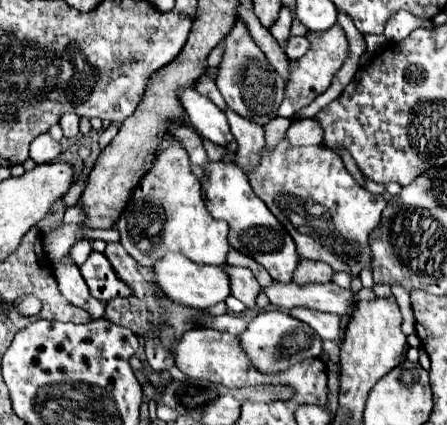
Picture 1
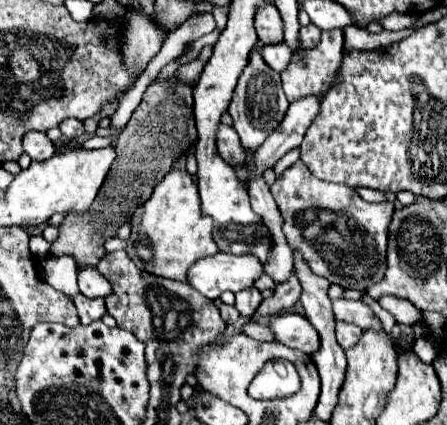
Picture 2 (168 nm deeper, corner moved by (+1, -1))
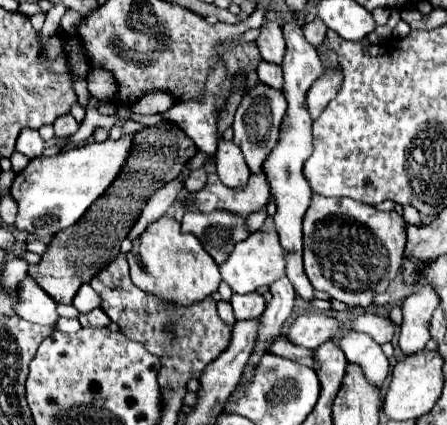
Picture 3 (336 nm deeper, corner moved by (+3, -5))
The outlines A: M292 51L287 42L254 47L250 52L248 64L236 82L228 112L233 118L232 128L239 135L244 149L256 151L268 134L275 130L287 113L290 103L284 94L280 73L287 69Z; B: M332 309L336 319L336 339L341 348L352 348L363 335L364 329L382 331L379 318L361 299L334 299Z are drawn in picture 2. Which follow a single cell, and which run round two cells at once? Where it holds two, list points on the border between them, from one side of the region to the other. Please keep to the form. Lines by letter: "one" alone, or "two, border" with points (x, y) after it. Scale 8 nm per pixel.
A: two, border (260, 48), (259, 51), (262, 59), (279, 73)
B: two, border (336, 321), (344, 320), (355, 323), (363, 329)

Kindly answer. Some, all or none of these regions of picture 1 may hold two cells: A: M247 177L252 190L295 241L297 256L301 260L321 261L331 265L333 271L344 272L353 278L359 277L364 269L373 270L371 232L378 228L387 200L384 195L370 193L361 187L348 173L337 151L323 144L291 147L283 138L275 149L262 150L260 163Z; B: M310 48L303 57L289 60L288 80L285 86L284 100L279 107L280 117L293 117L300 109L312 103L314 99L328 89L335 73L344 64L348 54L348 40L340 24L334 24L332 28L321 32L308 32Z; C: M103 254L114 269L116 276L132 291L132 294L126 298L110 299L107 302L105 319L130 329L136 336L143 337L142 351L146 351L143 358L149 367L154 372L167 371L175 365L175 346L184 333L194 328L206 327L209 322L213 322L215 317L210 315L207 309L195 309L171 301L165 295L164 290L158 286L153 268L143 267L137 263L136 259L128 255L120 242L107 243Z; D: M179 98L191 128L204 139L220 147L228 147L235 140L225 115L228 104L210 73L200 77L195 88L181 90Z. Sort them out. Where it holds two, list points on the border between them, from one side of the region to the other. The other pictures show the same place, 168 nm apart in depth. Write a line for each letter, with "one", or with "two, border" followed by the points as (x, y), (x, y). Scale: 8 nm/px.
A: one
B: one
C: one
D: two, border (194, 88), (207, 96), (224, 112)

